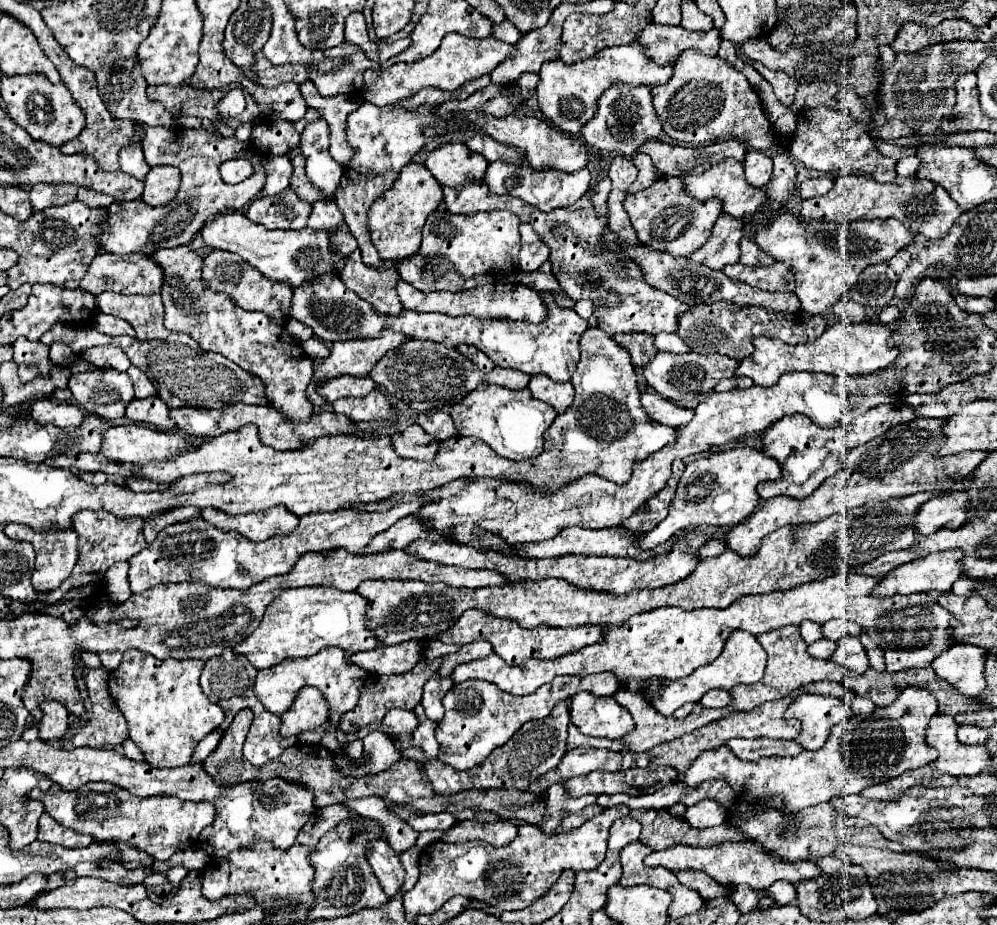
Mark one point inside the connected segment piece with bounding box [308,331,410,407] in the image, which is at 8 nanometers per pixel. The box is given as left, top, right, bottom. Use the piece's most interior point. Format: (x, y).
(356, 357)

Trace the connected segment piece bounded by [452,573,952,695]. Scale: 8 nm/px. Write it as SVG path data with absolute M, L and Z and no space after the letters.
M832 575L822 581L812 581L800 585L790 591L776 591L770 595L748 595L738 599L726 609L692 609L682 611L676 607L660 607L654 611L646 611L642 615L630 617L622 625L602 627L604 641L582 647L578 653L570 653L552 661L528 659L526 667L510 667L506 661L490 653L484 659L462 663L454 669L452 681L462 683L468 679L484 679L498 685L502 691L512 695L530 695L544 683L558 675L590 675L590 673L614 673L618 681L624 685L630 681L646 681L652 677L660 677L666 681L676 681L692 675L698 667L714 661L728 639L728 635L736 629L744 629L752 635L766 633L784 625L800 625L804 619L826 623L836 617L850 619L866 629L866 633L876 639L886 657L886 669L896 673L910 667L926 667L940 653L950 649L948 639L948 621L938 625L938 603L928 599L924 605L916 601L914 605L906 603L906 597L894 595L878 599L872 593L878 579L864 575Z

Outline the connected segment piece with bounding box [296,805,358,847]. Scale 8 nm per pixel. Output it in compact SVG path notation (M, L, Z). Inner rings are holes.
M330 805L330 807L324 807L324 809L316 809L314 815L310 817L310 821L298 833L296 841L302 843L302 845L314 847L318 843L318 839L326 831L336 827L340 821L354 821L354 819L358 819L358 817L354 813L350 813L344 805Z

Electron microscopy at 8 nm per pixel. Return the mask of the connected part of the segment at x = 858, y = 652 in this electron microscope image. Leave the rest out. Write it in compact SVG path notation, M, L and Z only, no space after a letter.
M858 637L840 639L838 647L830 659L842 667L848 667L854 673L864 673L868 669L868 657L866 657L866 651Z

